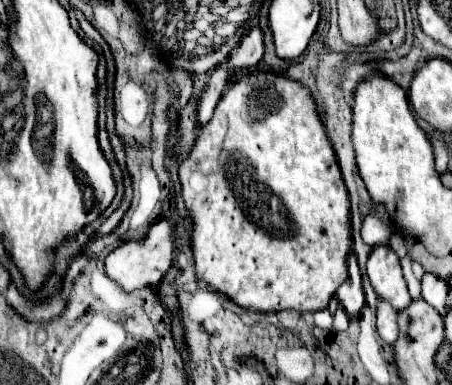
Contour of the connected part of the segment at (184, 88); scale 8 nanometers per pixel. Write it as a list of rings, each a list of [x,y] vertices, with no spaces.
[[[176,70],[174,74],[172,74],[172,80],[174,80],[174,84],[176,84],[176,88],[178,88],[178,102],[179,109],[182,106],[186,106],[188,104],[188,100],[190,100],[190,90],[192,90],[192,78],[186,74],[186,72],[182,72],[182,70]]]

